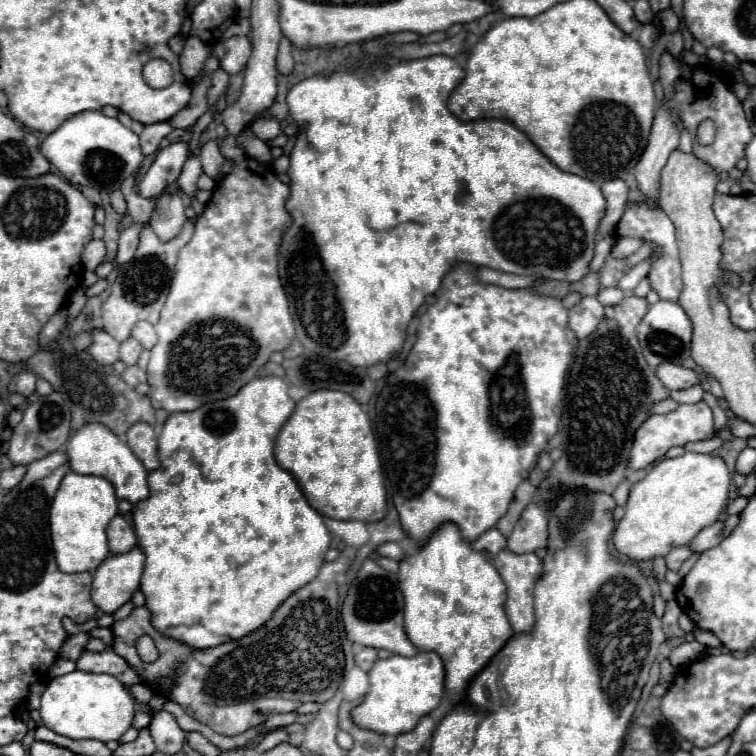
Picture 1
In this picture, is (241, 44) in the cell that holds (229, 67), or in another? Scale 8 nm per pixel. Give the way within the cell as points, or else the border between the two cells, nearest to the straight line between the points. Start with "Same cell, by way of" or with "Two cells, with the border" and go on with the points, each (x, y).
Same cell, by way of (233, 56)

